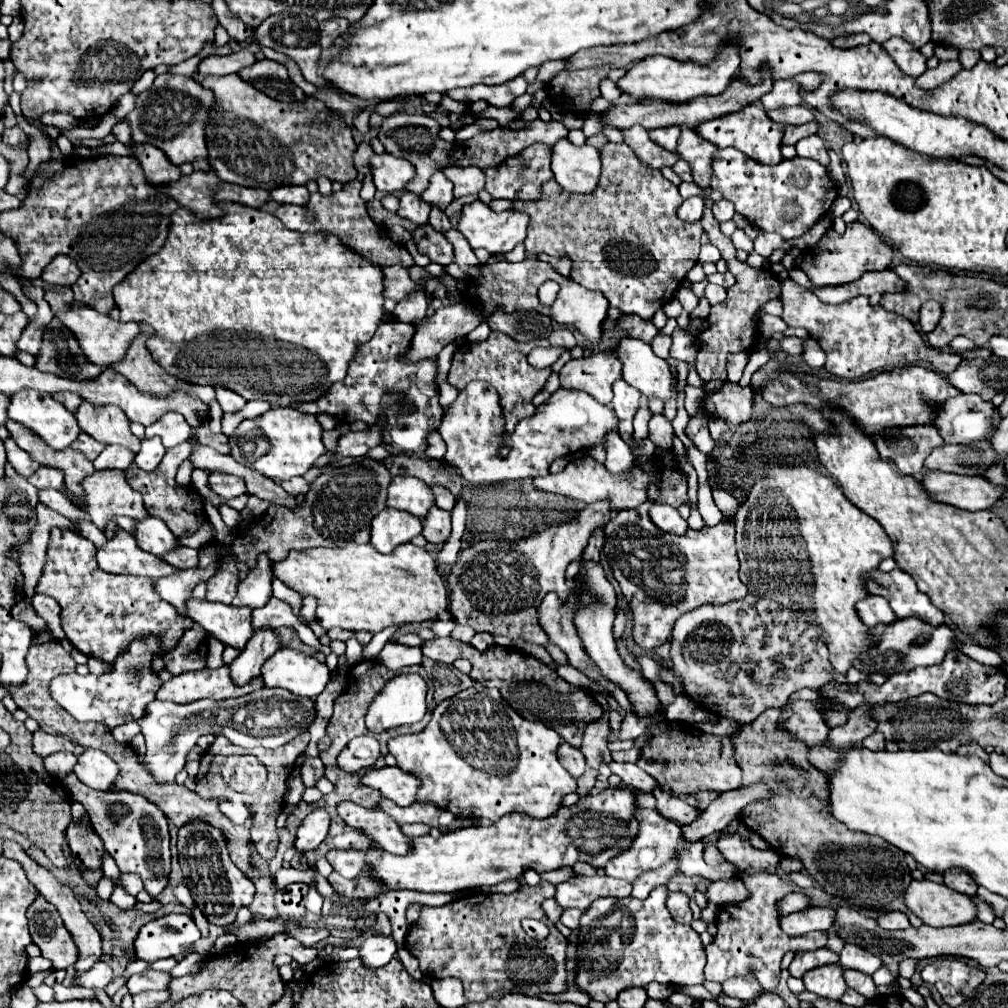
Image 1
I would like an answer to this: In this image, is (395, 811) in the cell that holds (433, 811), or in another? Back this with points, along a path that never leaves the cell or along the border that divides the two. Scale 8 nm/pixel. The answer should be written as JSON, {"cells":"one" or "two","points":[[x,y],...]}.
{"cells":"one","points":[[413,817]]}

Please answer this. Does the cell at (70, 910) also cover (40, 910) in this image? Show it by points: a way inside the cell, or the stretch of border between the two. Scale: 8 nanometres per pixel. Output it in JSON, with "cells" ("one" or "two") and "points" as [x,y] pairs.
{"cells":"two","points":[[55,907],[59,911],[64,926],[72,935],[78,949],[78,957],[74,965]]}

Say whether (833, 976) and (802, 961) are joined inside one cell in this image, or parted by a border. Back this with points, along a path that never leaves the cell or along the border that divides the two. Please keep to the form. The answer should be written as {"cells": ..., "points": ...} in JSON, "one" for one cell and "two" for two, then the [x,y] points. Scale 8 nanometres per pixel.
{"cells":"two","points":[[803,980],[803,977],[805,976],[805,973],[807,973],[808,970],[815,969],[815,967],[822,967],[823,965],[830,965],[839,962]]}

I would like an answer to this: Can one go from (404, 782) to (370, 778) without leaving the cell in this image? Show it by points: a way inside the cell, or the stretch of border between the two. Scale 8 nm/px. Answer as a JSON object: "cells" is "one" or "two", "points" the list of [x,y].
{"cells":"one","points":[[387,777]]}

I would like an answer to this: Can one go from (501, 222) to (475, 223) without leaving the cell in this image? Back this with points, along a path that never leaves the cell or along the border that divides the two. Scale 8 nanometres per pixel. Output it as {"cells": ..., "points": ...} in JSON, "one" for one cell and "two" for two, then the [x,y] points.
{"cells":"one","points":[[488,223]]}

